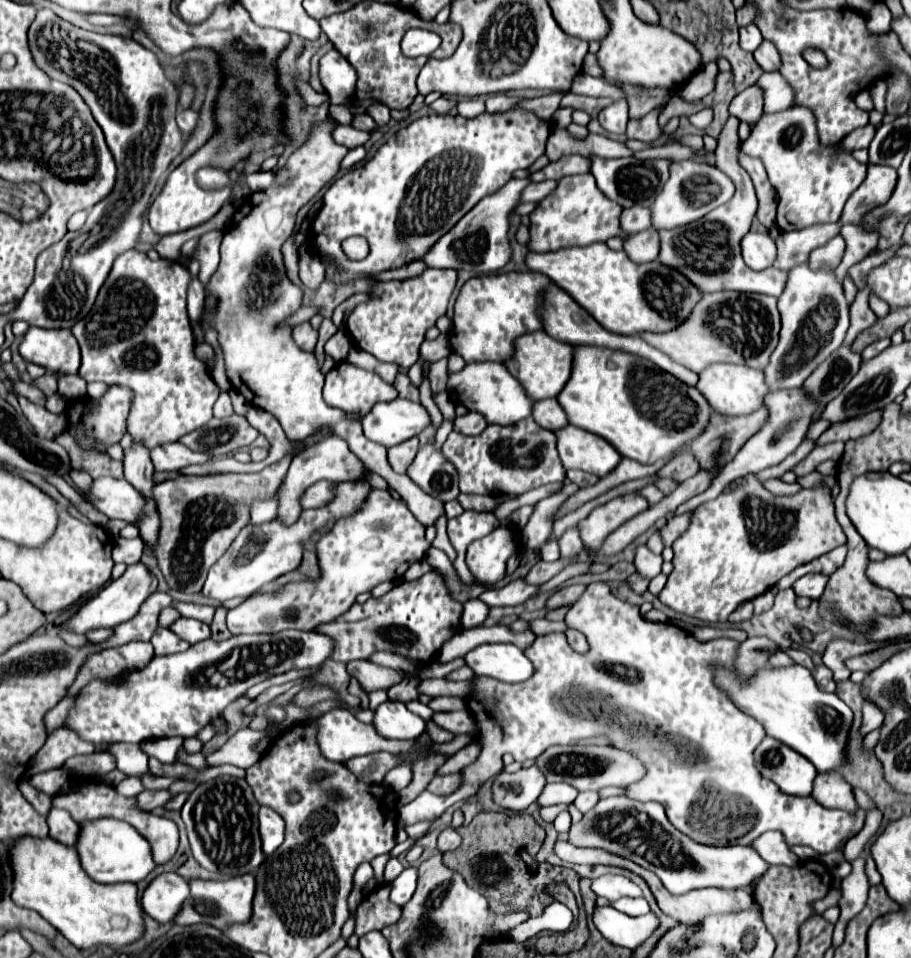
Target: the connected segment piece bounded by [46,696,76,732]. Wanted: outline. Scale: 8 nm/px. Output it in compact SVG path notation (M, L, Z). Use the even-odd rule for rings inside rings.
M66 696L66 698L62 698L62 700L46 714L46 728L48 728L48 732L64 724L64 720L68 718L68 712L72 710L72 704L74 704L74 702L76 702L76 696Z

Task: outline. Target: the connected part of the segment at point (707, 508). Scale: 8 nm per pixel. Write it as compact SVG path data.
M744 476L736 480L724 494L726 496L718 496L694 510L690 528L672 544L674 570L658 594L662 604L690 618L702 622L726 622L738 604L764 594L794 568L846 542L844 532L836 522L834 500L826 484L800 490L796 496L774 496L762 486L760 480L754 476Z

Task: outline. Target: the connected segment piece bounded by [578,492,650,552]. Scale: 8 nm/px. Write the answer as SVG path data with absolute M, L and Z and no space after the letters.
M638 492L612 498L610 502L594 508L588 518L578 522L578 532L584 546L598 552L608 534L612 534L620 524L632 520L632 516L644 512L644 508L650 508L650 504Z

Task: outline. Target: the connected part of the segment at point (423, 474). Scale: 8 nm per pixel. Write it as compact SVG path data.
M430 440L428 446L418 450L418 456L408 466L406 476L426 494L442 502L456 500L460 494L458 472L452 464L446 464L446 458L440 450L434 450L434 440Z

